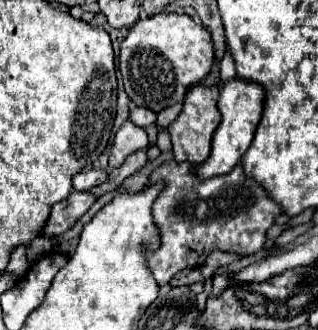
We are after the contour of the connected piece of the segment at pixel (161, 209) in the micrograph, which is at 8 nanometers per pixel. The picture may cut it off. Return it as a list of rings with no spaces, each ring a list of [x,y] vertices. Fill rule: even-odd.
[[[170,160],[150,174],[146,186],[154,186],[154,182],[164,184],[152,206],[152,218],[160,230],[160,248],[146,252],[146,262],[160,286],[168,284],[184,268],[202,266],[214,250],[232,254],[254,254],[262,250],[266,230],[280,216],[278,204],[266,196],[266,190],[256,180],[244,176],[240,164],[226,176],[198,180],[194,164],[176,164]]]

